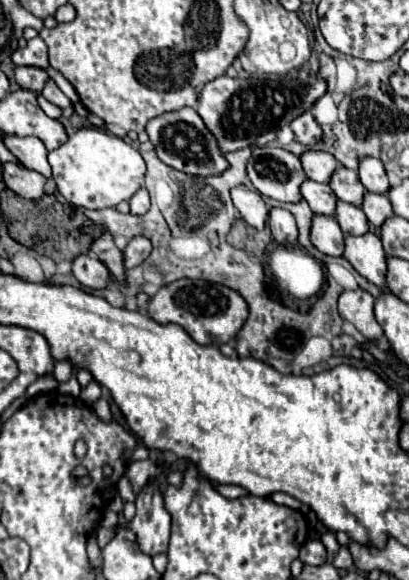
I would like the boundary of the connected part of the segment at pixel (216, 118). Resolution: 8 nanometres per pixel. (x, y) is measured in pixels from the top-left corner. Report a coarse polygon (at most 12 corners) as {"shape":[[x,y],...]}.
{"shape":[[205,83],[195,111],[221,153],[271,143],[327,85]]}

